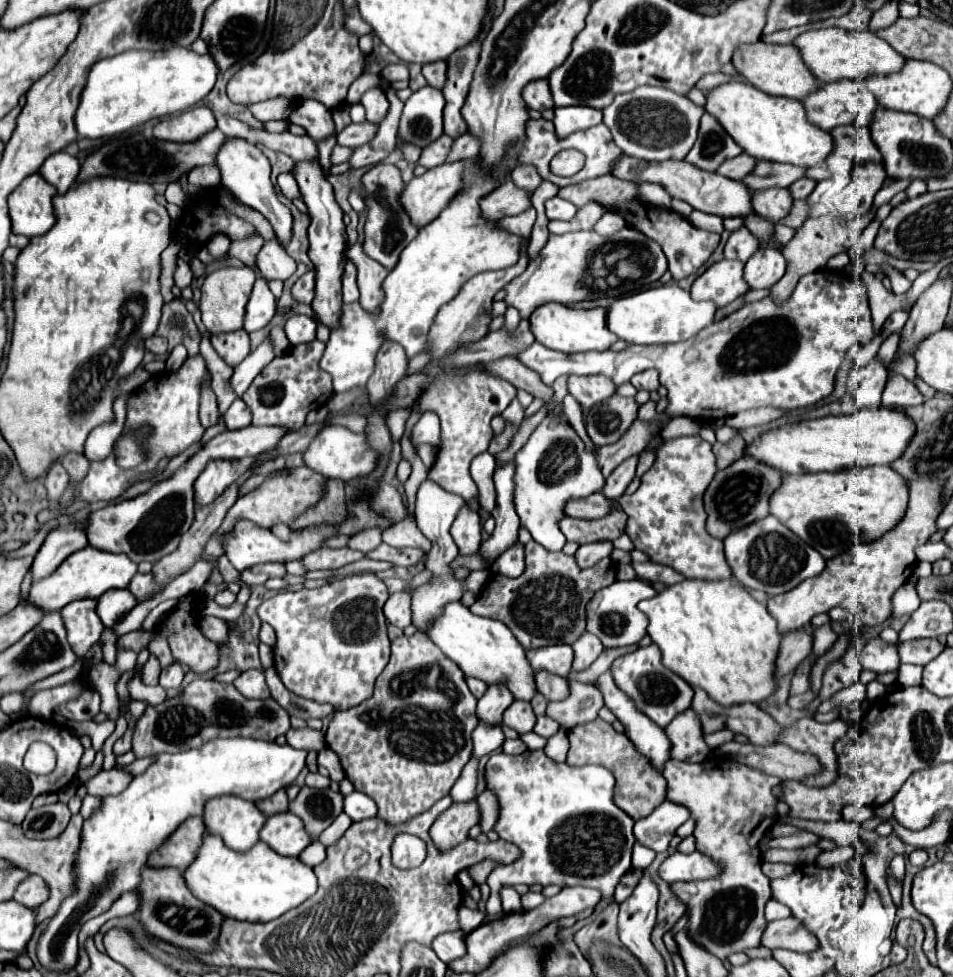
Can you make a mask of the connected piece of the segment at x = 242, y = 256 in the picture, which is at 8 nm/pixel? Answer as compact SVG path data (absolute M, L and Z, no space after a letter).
M257 233L251 239L245 239L245 241L239 241L239 243L231 243L229 255L237 257L239 261L243 261L243 265L247 265L249 269L255 269L255 259L257 259L257 253L259 253L261 247L263 247L263 239Z

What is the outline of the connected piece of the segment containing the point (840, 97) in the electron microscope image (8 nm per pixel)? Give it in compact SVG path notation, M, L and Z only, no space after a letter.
M847 79L835 81L835 83L825 83L825 85L817 87L809 95L805 95L805 99L801 103L803 103L803 109L807 113L807 121L815 123L823 131L831 131L837 125L867 127L875 109L877 109L875 97L863 87L863 83L861 81L847 81Z

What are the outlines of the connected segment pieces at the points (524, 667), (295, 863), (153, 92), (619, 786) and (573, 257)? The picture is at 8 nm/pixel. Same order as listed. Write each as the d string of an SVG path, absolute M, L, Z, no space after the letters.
M449 603L443 617L439 617L433 627L427 631L429 639L459 665L465 677L475 677L487 685L505 685L515 699L531 701L537 695L535 671L527 663L525 649L515 639L515 635L505 627L505 623L489 617L473 615L463 603Z
M211 833L203 835L195 861L183 871L183 879L199 901L211 905L221 915L253 923L277 919L289 909L299 907L317 891L313 869L297 857L279 855L263 841L255 843L249 851L233 851L219 835Z
M171 47L165 51L127 51L101 59L93 65L81 103L75 115L79 137L109 137L151 119L185 111L199 103L217 81L217 65L213 57L197 55L187 47Z
M595 719L591 723L573 727L569 733L569 753L567 753L567 765L573 767L583 767L583 765L601 765L609 769L615 777L615 787L613 787L613 799L615 805L619 805L629 817L641 819L647 817L659 803L665 801L665 787L667 781L661 771L657 771L651 761L641 755L631 739L627 739L625 733L617 733L613 725L605 723L603 719Z
M577 231L577 233L565 233L565 235L553 235L551 233L547 245L537 255L537 259L533 259L529 263L529 267L525 269L523 275L513 279L505 287L505 291L507 291L505 303L511 307L517 307L521 311L521 317L529 319L529 315L539 305L549 303L549 301L571 305L571 303L577 303L583 299L591 299L593 291L583 287L581 279L589 267L593 253L599 251L609 241L613 241L613 239L603 239L601 235L595 235L595 231Z

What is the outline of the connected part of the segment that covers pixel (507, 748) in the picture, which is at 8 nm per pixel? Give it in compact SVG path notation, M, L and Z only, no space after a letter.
M515 739L515 741L505 741L503 743L503 753L507 753L507 755L519 755L519 753L525 753L527 751L527 745L521 741L521 739Z

